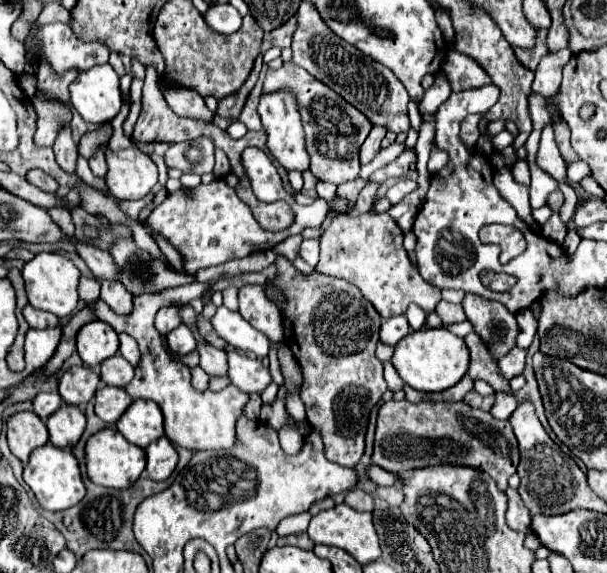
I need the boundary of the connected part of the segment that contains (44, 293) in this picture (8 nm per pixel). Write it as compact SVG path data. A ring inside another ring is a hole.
M37 253L23 267L23 279L25 279L25 289L27 289L29 303L37 309L43 309L43 311L49 311L49 313L57 315L59 319L69 317L77 309L79 277L81 277L79 269L67 257L63 257L59 253Z

